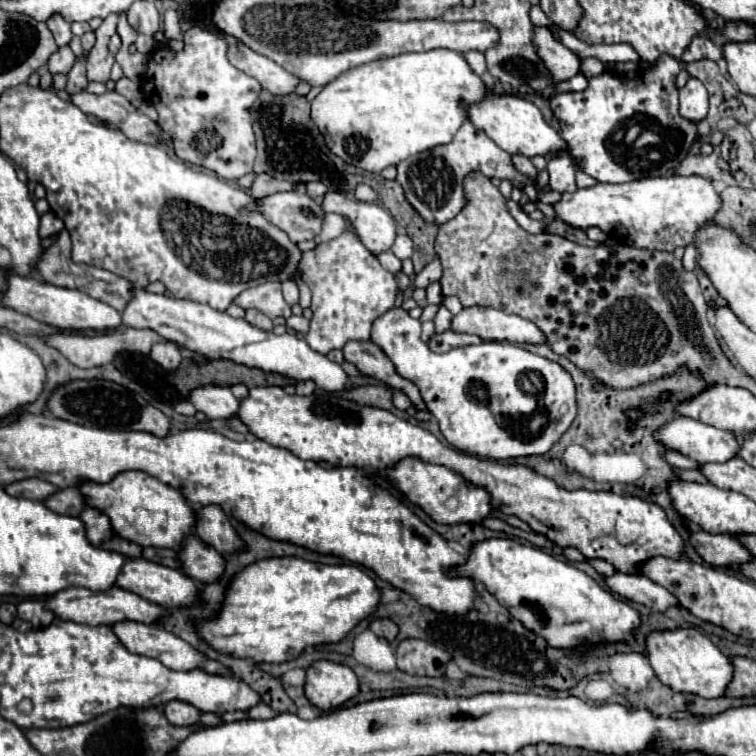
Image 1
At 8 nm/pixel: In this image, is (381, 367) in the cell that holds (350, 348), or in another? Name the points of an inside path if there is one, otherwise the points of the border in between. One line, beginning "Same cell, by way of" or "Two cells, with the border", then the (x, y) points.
Same cell, by way of (361, 361)

